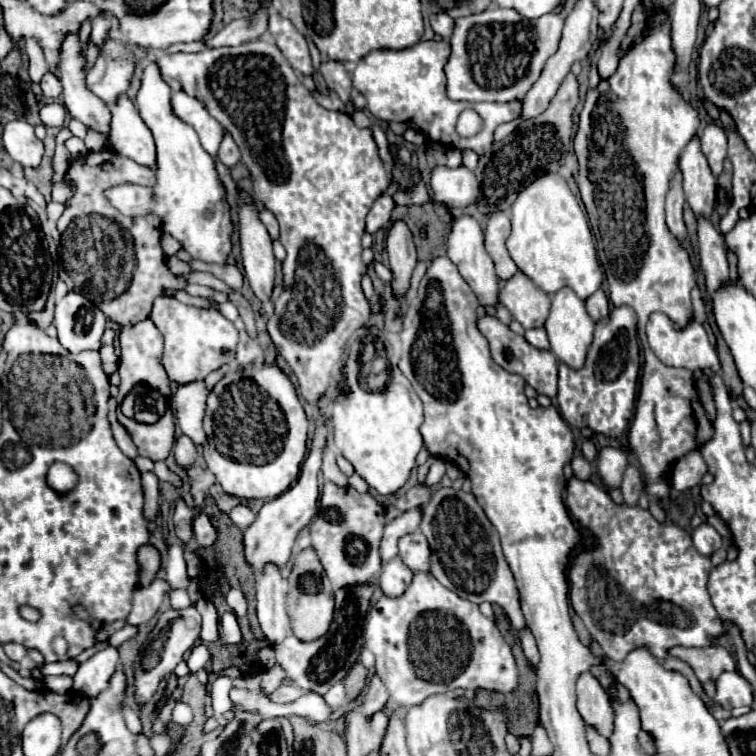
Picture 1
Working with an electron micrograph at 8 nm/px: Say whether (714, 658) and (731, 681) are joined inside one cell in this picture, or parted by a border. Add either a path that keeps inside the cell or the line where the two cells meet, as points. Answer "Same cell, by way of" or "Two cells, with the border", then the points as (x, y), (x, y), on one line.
Two cells, with the border (715, 696), (717, 678), (719, 678), (719, 676), (723, 672), (733, 671), (737, 669)

